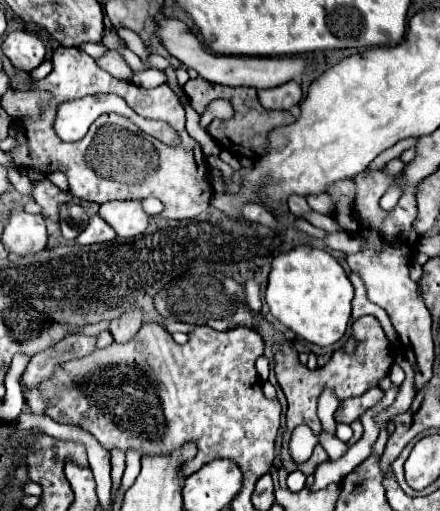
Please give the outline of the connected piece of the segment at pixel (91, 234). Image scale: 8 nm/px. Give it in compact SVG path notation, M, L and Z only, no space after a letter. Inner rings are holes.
M91 217L87 229L75 239L81 245L93 245L93 243L105 243L105 241L113 241L115 239L115 231L109 229L109 225L99 217Z

